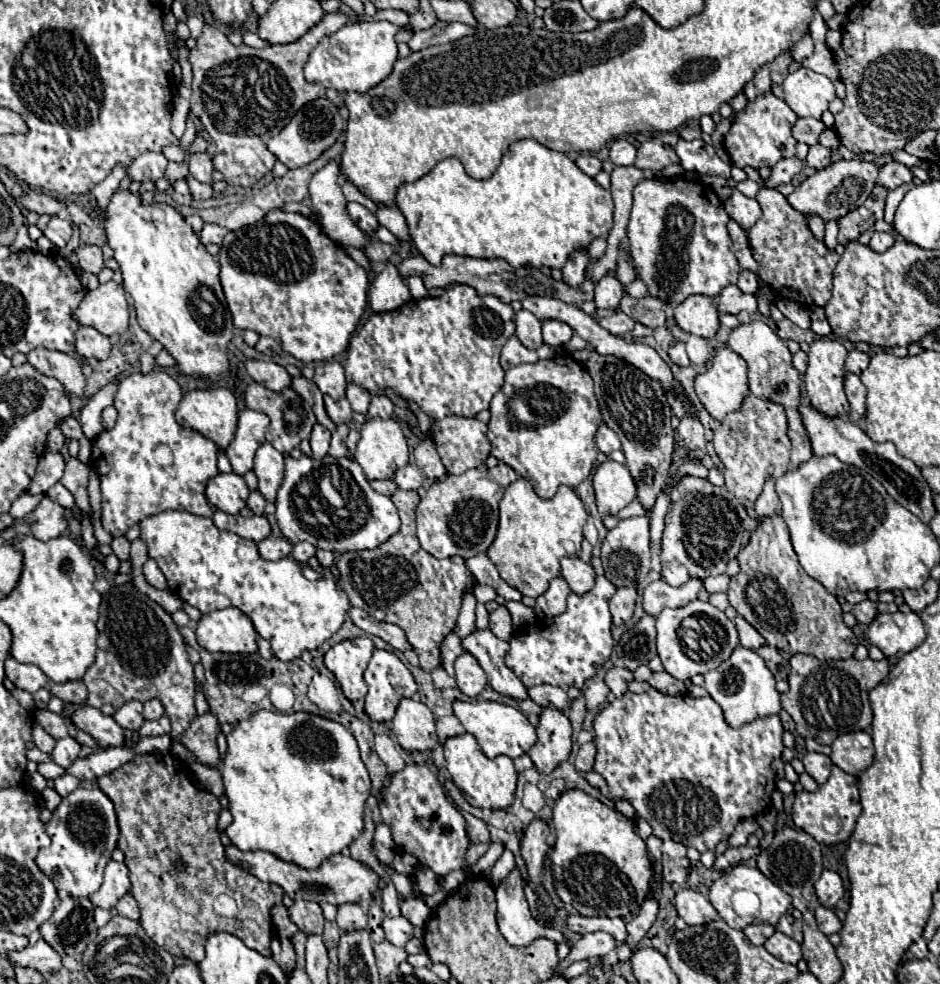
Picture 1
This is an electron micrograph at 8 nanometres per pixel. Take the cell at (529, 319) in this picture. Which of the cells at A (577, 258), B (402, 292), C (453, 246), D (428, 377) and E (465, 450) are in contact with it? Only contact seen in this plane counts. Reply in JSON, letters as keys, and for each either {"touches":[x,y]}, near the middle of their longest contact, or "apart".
{"A":"apart","B":"apart","C":"apart","D":{"touches":[515,323]},"E":"apart"}

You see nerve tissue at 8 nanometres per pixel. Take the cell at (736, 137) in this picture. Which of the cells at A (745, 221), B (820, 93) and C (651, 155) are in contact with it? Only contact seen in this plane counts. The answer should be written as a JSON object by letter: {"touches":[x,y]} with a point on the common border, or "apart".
{"A":"apart","B":{"touches":[790,108]},"C":"apart"}

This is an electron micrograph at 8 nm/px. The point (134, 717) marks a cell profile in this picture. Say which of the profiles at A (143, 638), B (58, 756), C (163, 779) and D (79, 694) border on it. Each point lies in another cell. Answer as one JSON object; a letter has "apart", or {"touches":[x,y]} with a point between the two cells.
{"A":{"touches":[129,700]},"B":"apart","C":"apart","D":"apart"}

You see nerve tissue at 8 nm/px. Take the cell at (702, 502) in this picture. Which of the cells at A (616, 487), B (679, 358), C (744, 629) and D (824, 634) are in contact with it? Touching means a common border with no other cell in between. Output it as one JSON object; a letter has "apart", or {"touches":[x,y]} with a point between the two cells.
{"A":"apart","B":"apart","C":"apart","D":{"touches":[742,545]}}

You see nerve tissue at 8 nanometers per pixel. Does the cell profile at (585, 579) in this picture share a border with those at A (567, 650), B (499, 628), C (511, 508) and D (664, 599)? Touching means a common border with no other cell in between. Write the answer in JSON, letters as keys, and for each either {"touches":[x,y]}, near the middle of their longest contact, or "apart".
{"A":{"touches":[588,589]},"B":"apart","C":{"touches":[565,556]},"D":"apart"}

